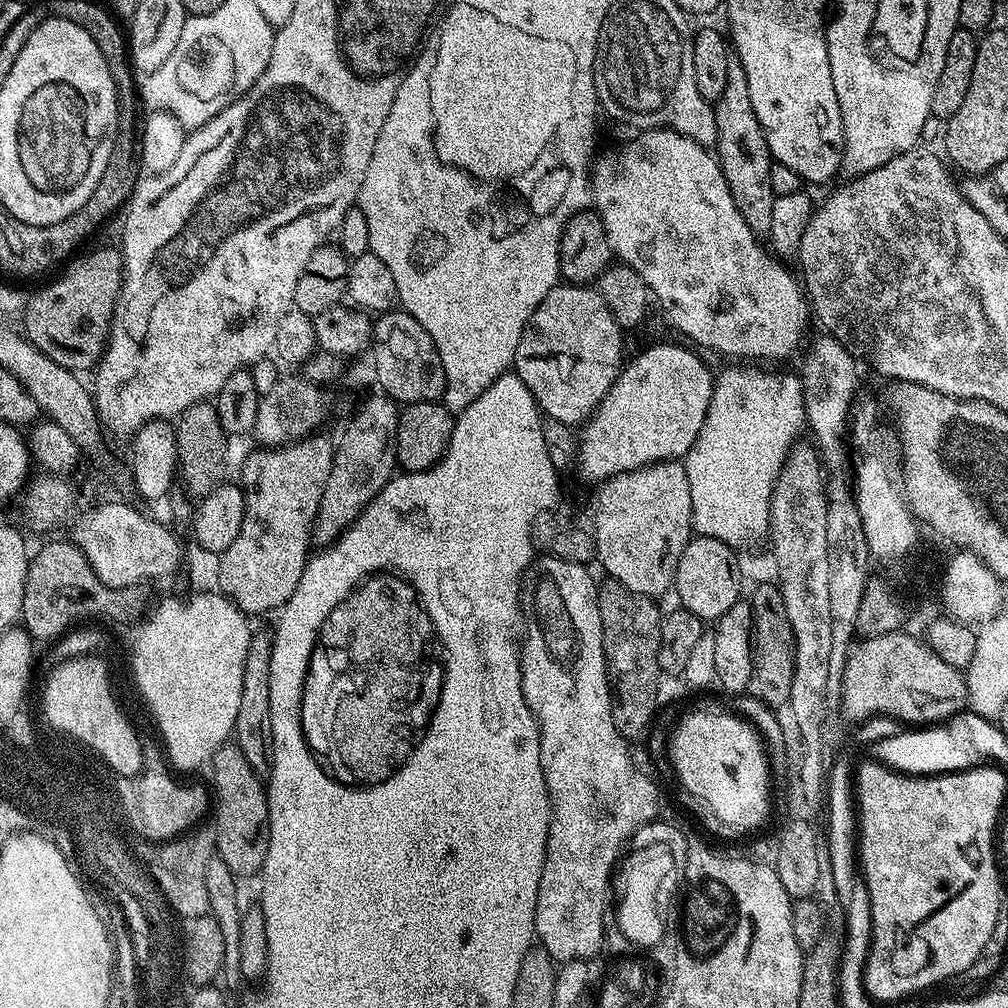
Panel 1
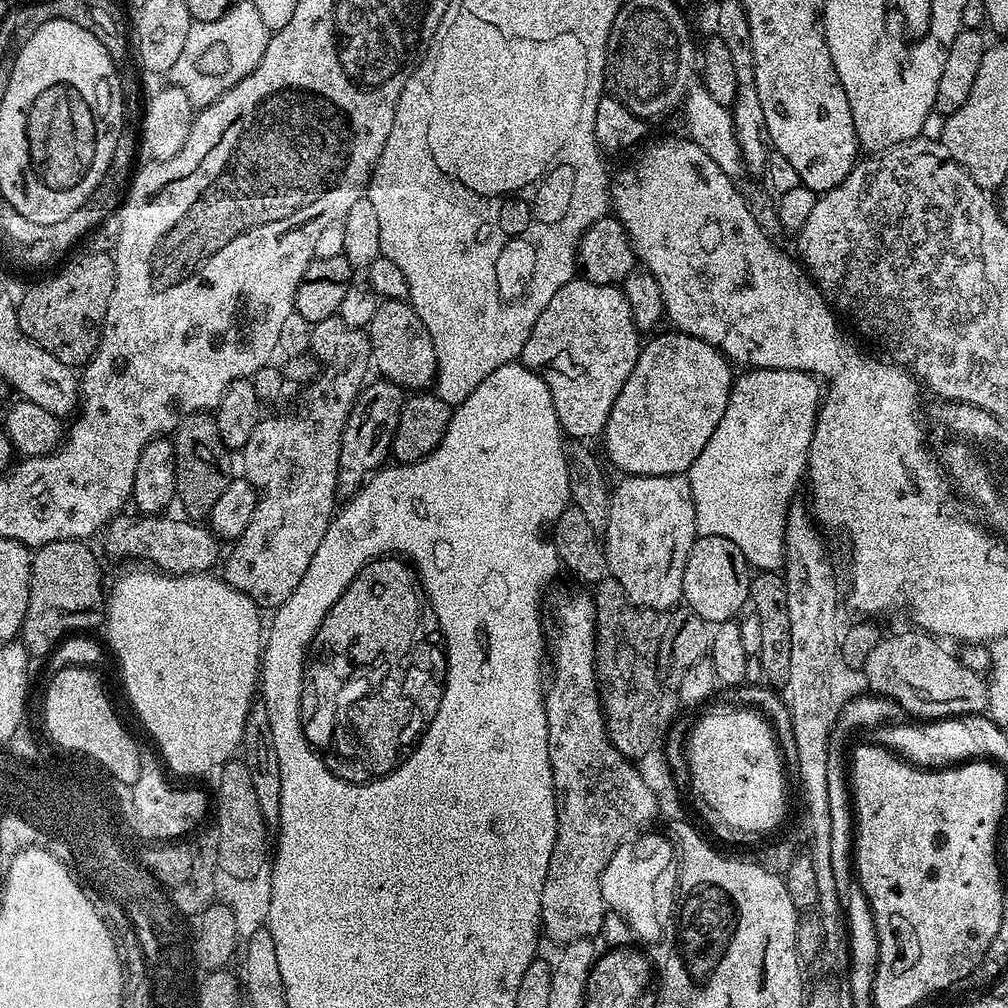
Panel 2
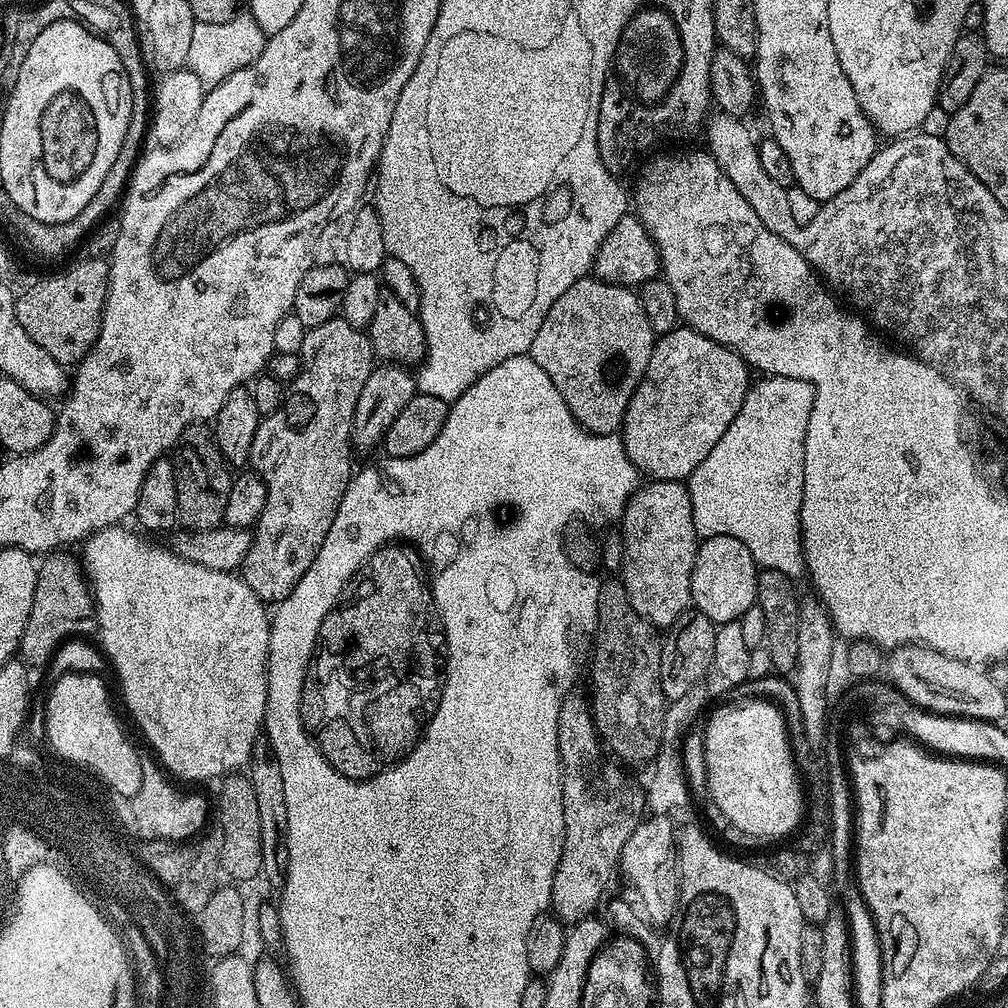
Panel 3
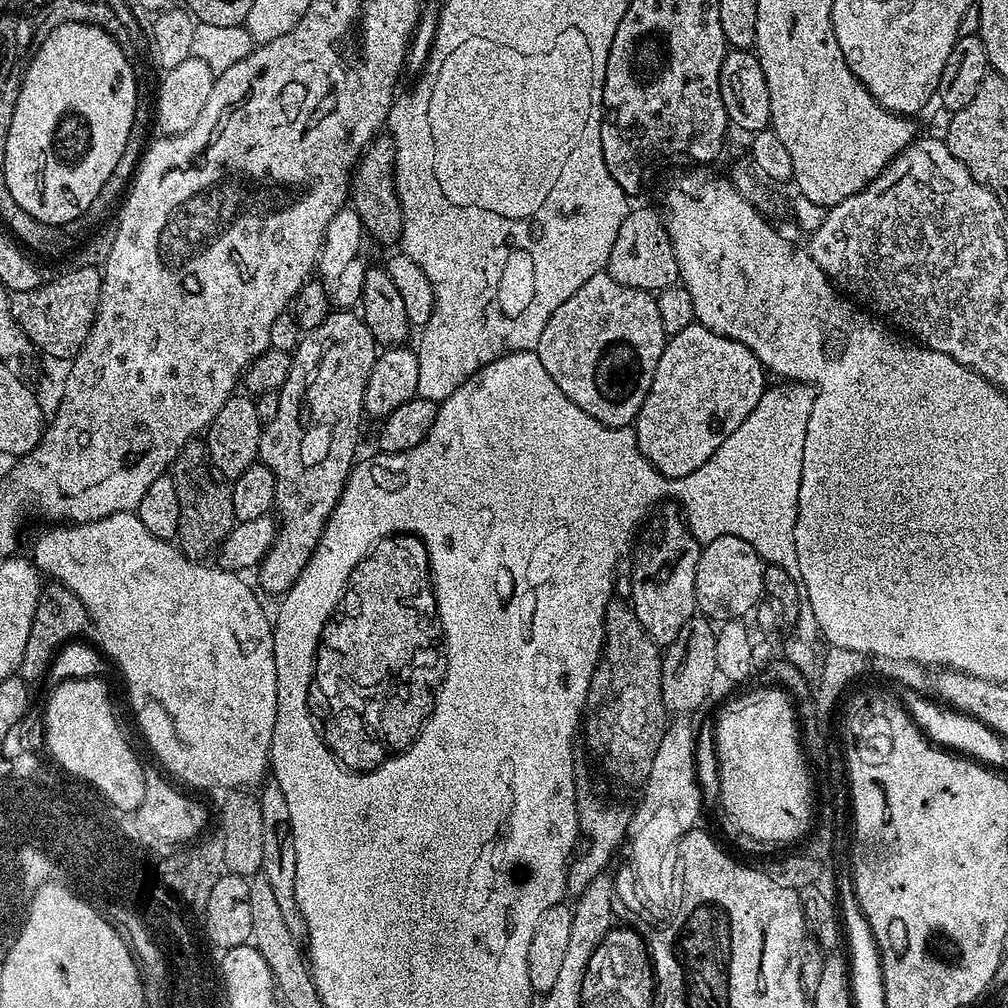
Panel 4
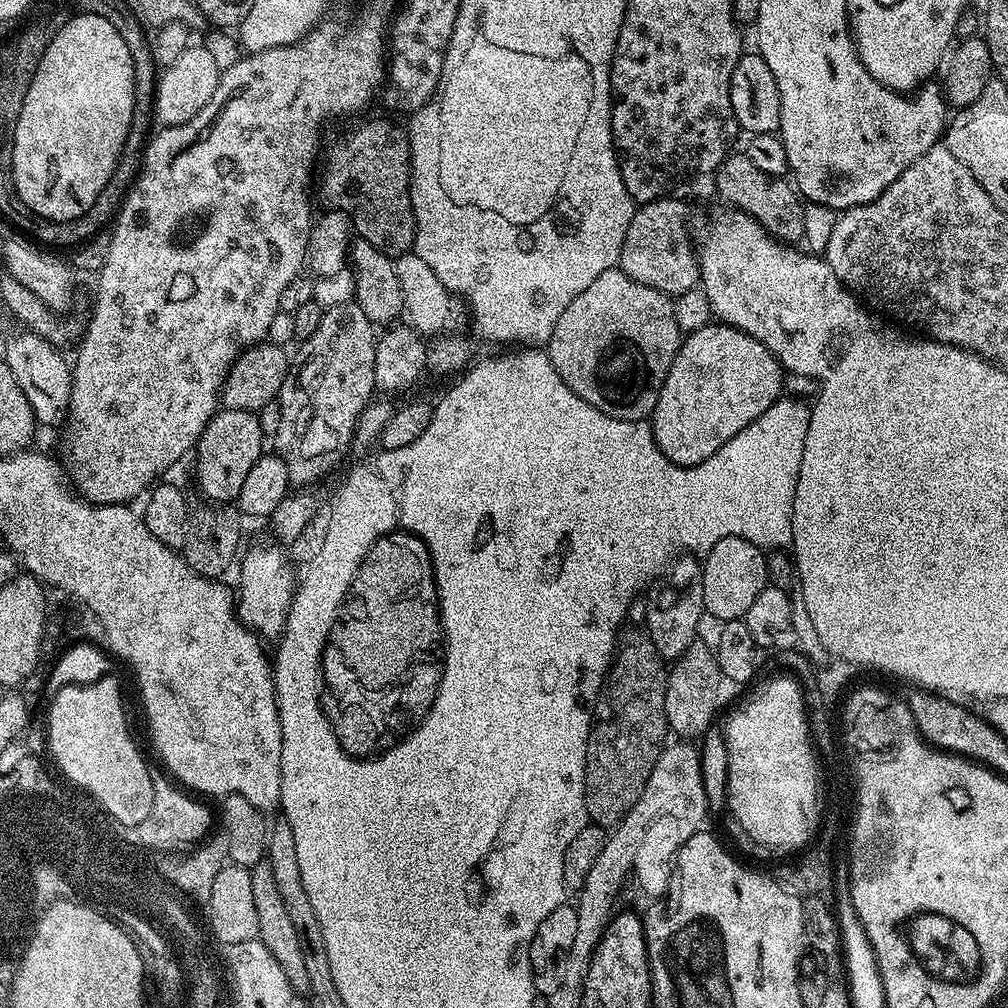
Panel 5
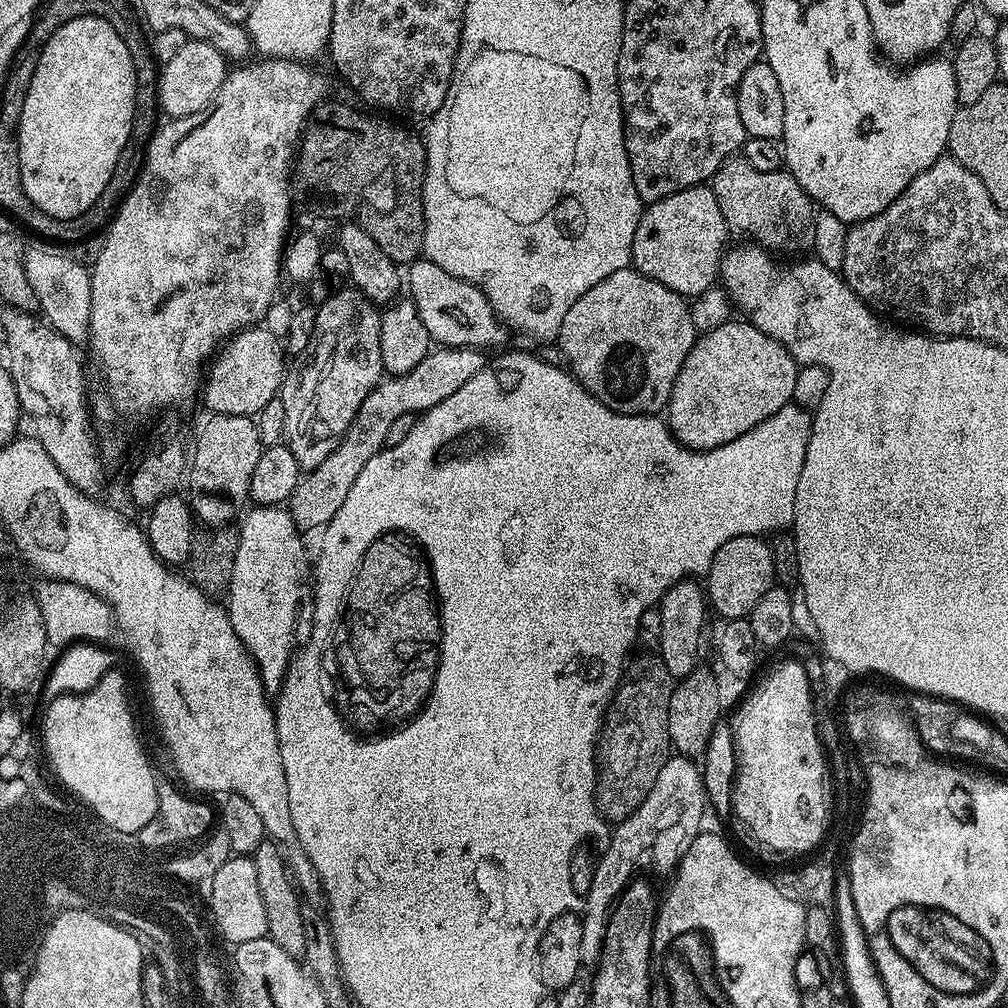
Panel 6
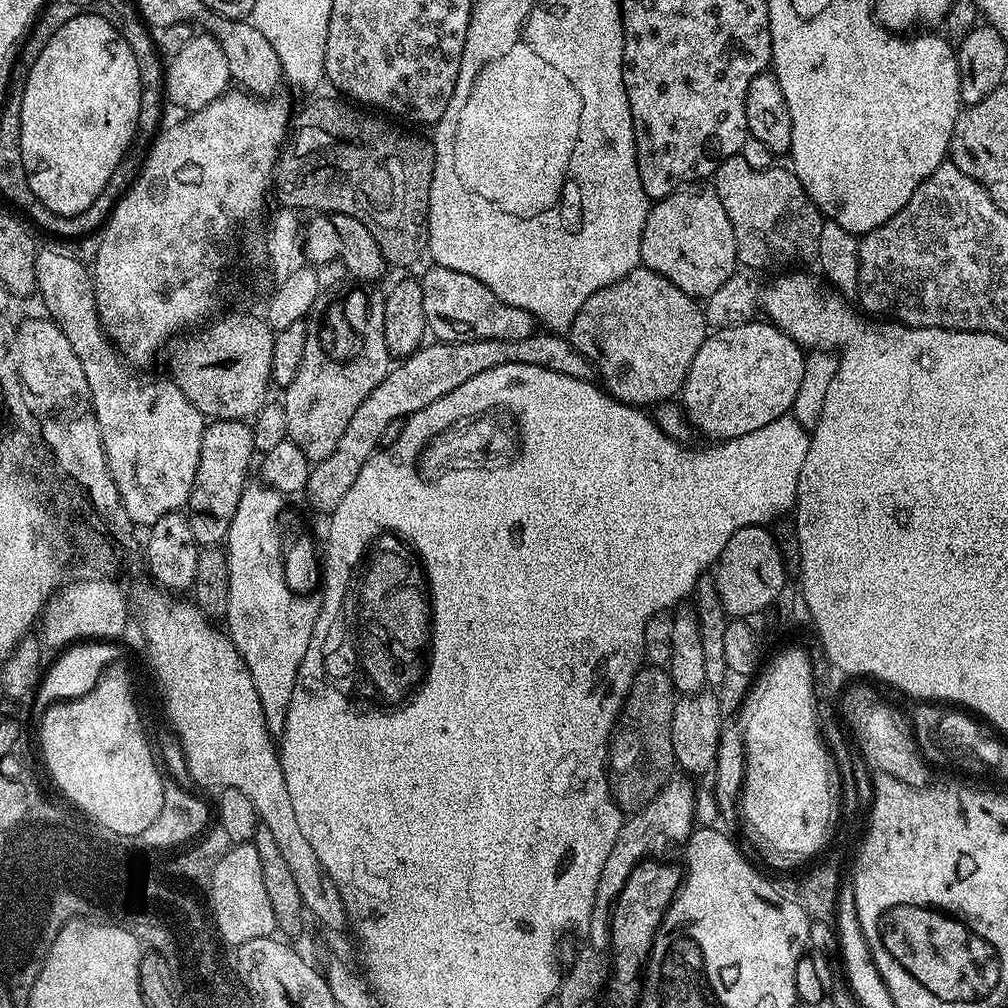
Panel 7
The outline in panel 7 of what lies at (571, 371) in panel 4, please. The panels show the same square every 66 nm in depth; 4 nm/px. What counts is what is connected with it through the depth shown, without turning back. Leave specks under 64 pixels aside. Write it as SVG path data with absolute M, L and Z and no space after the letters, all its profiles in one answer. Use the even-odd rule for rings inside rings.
M643 266L588 298L570 329L573 346L590 358L608 395L633 406L671 401L683 389L694 354L708 335L703 307L674 282Z

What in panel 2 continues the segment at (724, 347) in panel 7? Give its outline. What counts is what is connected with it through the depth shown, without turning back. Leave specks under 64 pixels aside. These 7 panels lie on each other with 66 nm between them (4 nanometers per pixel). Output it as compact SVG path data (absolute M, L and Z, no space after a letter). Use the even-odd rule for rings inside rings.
M667 331L661 336L653 335L653 340L641 347L638 362L630 370L630 378L626 378L626 386L622 386L622 394L618 394L602 433L604 448L620 474L679 476L687 473L698 454L702 454L706 442L710 442L710 434L714 434L718 422L722 422L722 414L726 414L734 379L728 357L682 331Z

